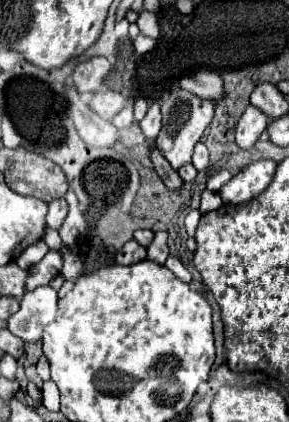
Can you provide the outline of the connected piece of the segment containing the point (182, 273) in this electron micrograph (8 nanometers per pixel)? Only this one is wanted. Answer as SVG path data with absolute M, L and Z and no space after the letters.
M168 256L168 260L166 260L164 266L166 266L170 272L174 272L182 282L190 282L190 280L192 280L190 272L184 268L184 264L182 264L176 256Z

